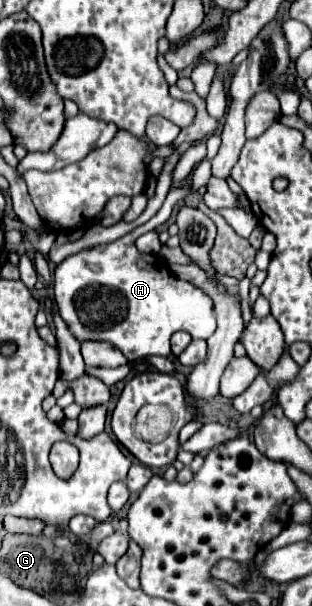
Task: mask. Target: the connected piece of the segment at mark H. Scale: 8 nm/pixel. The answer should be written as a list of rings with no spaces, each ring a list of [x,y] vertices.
[[[172,188],[162,204],[162,208],[158,210],[158,214],[154,218],[150,218],[146,224],[134,228],[132,232],[128,232],[126,236],[108,242],[108,244],[100,244],[94,246],[90,250],[82,250],[74,256],[68,256],[60,266],[56,266],[54,270],[54,302],[58,306],[58,314],[60,318],[64,318],[64,322],[68,322],[68,328],[72,330],[72,336],[78,342],[86,342],[86,340],[106,340],[112,342],[130,362],[134,360],[142,360],[146,356],[169,356],[168,342],[174,332],[184,330],[188,332],[194,340],[206,340],[212,336],[212,332],[216,330],[216,316],[214,316],[214,306],[212,300],[196,286],[192,286],[190,282],[178,280],[174,274],[170,274],[166,270],[166,262],[162,256],[158,254],[142,254],[134,242],[138,236],[142,236],[148,230],[158,228],[162,222],[166,222],[172,214],[174,204],[178,204],[180,200],[184,200],[186,196],[186,188]]]

